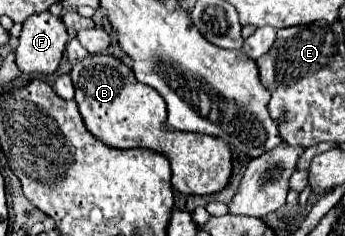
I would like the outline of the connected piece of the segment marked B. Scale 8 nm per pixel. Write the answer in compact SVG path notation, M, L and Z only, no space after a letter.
M89 55L71 69L75 101L87 129L105 145L115 149L145 147L165 155L171 163L171 185L187 195L215 195L223 191L231 177L231 149L227 143L193 133L177 131L167 125L163 97L151 87L139 83L133 71L111 55Z

